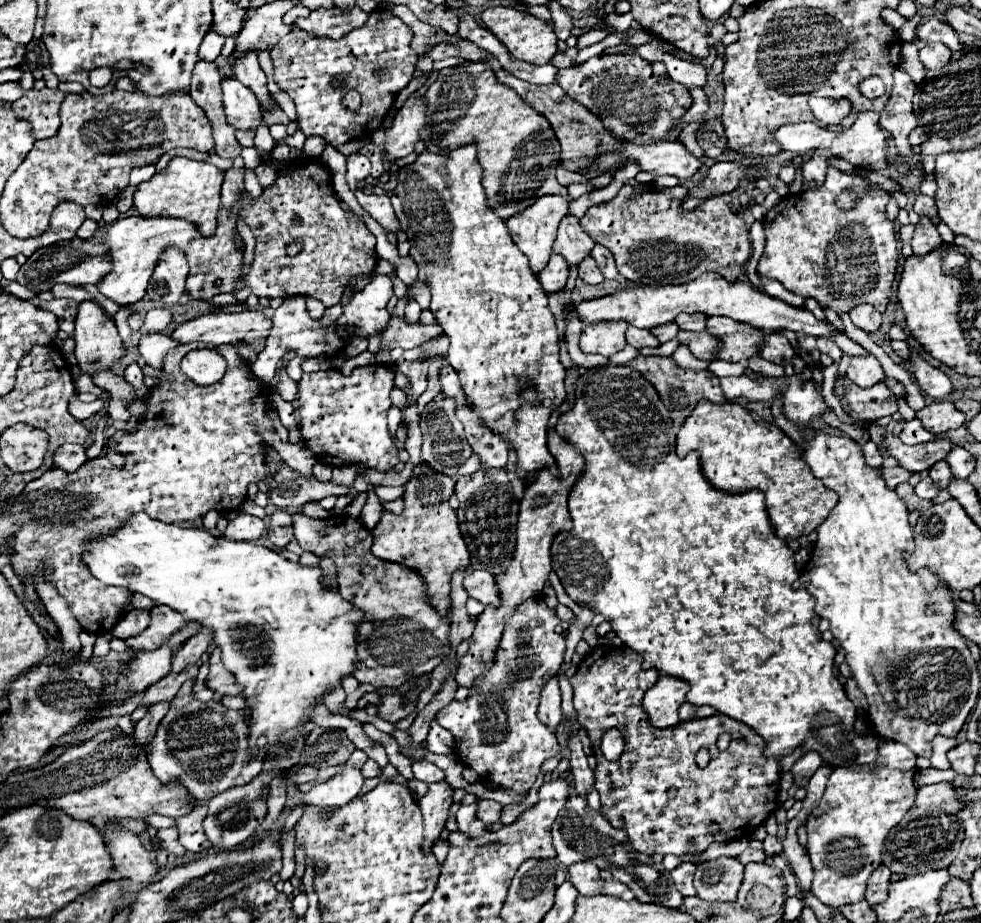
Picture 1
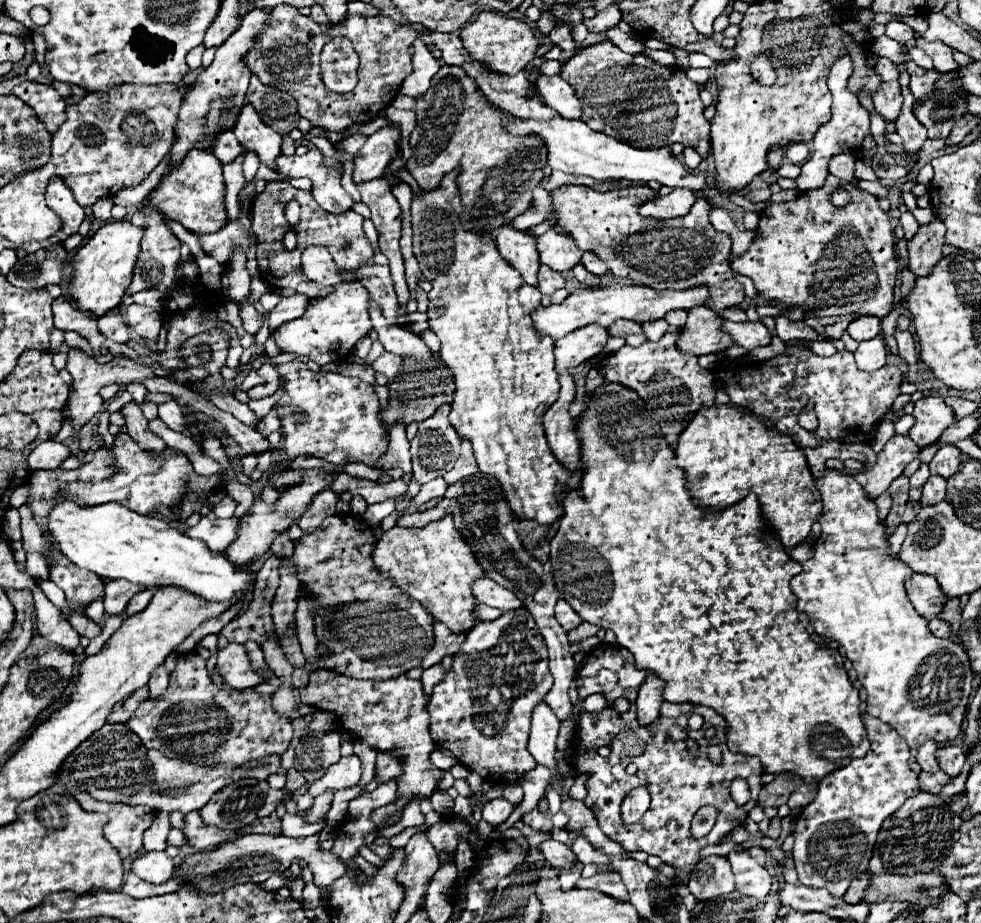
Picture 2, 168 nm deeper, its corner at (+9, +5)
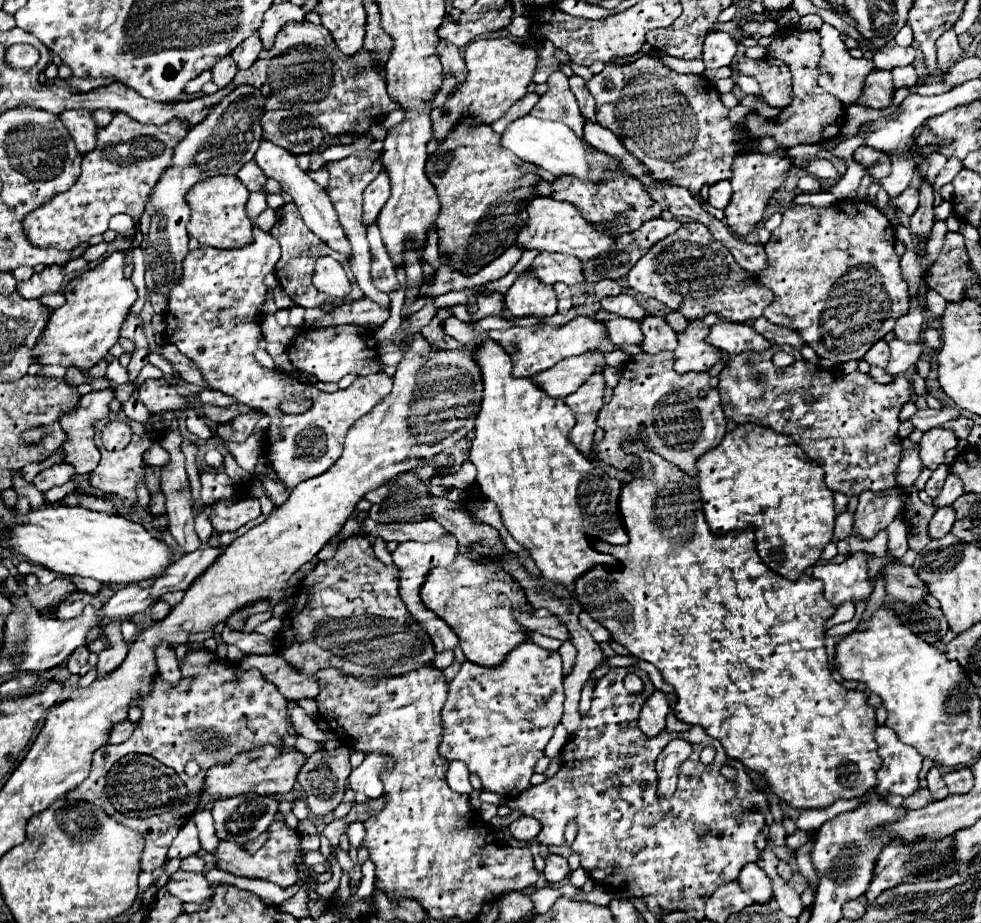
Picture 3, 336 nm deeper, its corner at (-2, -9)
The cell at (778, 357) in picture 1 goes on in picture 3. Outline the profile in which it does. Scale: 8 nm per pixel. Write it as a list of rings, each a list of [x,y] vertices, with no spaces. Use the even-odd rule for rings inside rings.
[[[718,319],[710,327],[710,335],[706,341],[726,353],[742,353],[742,351],[764,351],[772,347],[760,333],[756,333],[750,325],[732,323],[728,319]]]

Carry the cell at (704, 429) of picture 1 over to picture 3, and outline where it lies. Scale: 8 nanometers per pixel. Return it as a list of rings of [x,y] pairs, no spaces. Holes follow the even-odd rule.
[[[738,425],[718,447],[700,457],[696,467],[712,533],[752,527],[762,561],[790,581],[818,563],[834,533],[834,493],[824,483],[824,469],[810,461],[800,445],[760,425]]]

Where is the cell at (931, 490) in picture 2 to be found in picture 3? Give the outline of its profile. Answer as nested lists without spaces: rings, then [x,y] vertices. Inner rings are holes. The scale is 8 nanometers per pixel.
[[[942,507],[942,509],[936,509],[930,525],[928,525],[928,533],[932,539],[942,539],[954,525],[954,517],[956,513],[952,511],[952,507]]]

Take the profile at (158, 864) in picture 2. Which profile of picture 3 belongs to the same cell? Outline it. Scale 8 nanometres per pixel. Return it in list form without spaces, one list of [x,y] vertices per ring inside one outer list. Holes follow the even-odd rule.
[[[176,871],[168,881],[168,891],[178,897],[184,903],[206,903],[214,897],[214,887],[206,881],[206,877],[200,873],[188,873],[188,871]]]

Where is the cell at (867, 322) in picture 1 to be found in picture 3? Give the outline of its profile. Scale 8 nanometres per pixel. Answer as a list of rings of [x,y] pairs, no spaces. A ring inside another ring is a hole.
[[[882,339],[882,341],[878,341],[878,343],[874,343],[870,349],[868,349],[868,353],[864,355],[864,361],[868,363],[868,365],[874,365],[874,367],[886,367],[886,363],[888,363],[888,359],[890,359],[890,351],[888,351],[888,343]]]

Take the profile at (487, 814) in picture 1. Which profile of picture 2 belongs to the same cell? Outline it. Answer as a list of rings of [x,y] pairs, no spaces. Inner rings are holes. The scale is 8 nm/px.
[[[493,799],[493,801],[483,803],[481,815],[483,815],[483,819],[485,819],[487,823],[491,823],[491,825],[499,825],[499,823],[503,823],[503,821],[511,815],[513,809],[515,809],[513,803],[505,801],[505,799]]]

